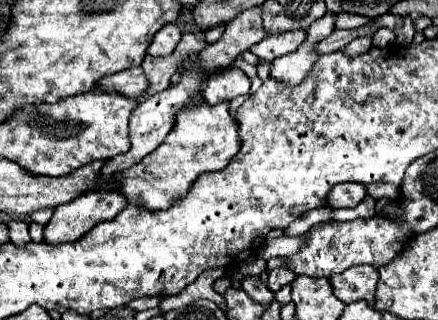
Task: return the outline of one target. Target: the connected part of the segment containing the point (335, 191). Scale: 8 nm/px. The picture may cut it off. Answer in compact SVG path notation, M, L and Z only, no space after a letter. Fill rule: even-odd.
M339 183L339 185L335 185L331 189L331 193L327 197L327 205L331 205L333 209L339 209L339 207L357 207L365 197L367 197L365 185Z

